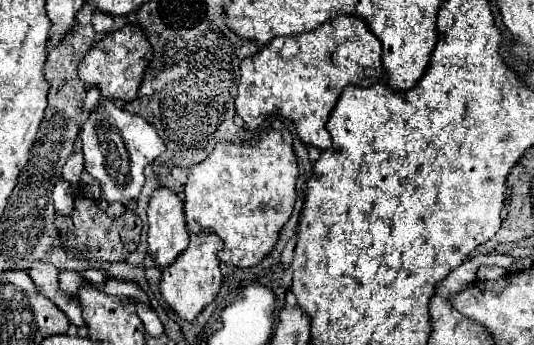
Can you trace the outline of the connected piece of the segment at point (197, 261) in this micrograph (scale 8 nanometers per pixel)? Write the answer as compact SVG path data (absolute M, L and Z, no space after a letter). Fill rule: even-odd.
M202 233L202 235L190 235L190 245L178 261L174 261L172 269L162 271L162 283L160 293L162 299L176 311L176 315L184 321L196 321L198 313L208 307L214 297L220 291L222 285L222 273L220 273L220 261L218 251L224 247L222 239L214 233Z

